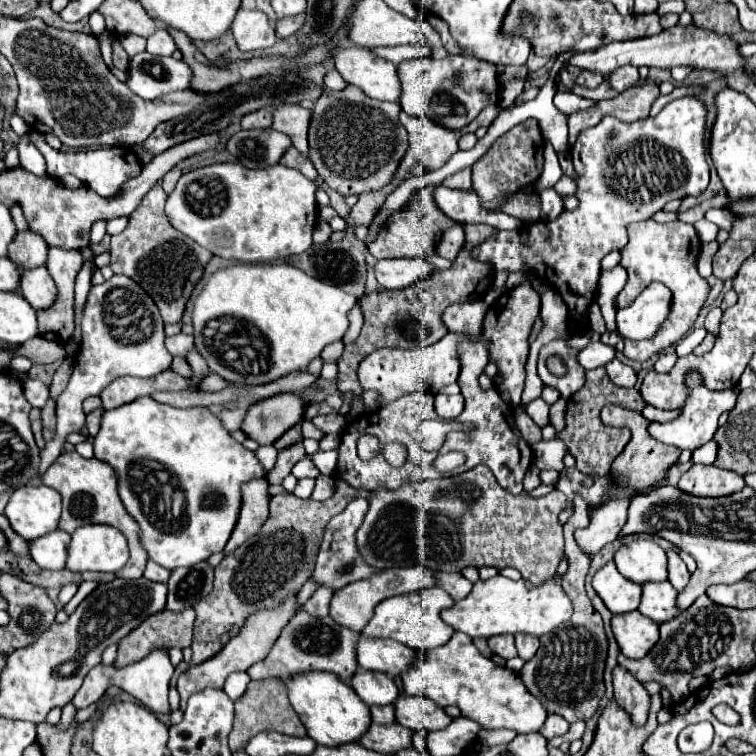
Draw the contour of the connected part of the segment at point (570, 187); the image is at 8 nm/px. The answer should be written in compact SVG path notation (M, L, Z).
M562 176L562 178L558 180L558 184L556 184L556 192L558 192L560 196L564 196L564 194L574 194L574 192L576 192L574 180L568 178L568 176Z

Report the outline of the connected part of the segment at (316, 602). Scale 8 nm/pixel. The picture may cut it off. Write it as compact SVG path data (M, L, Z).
M318 588L318 590L312 594L312 598L310 598L302 608L304 608L308 614L312 614L312 616L326 616L332 594L334 594L332 588Z

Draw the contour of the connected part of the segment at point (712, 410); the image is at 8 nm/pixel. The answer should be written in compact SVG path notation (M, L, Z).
M694 370L688 372L688 376L686 376L686 388L688 388L688 398L686 398L686 402L680 408L680 416L676 420L672 420L672 422L666 422L666 424L654 422L654 424L650 424L648 432L656 440L660 440L664 444L672 444L672 446L682 448L682 450L686 450L686 448L688 450L696 450L698 446L706 444L714 436L714 432L718 428L720 414L722 412L730 412L734 408L738 394L732 388L730 390L722 390L722 392L708 390L704 386L704 382L702 382L702 376L698 372L694 372Z

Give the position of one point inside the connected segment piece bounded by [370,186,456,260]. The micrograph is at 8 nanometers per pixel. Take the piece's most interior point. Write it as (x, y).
(412, 232)

